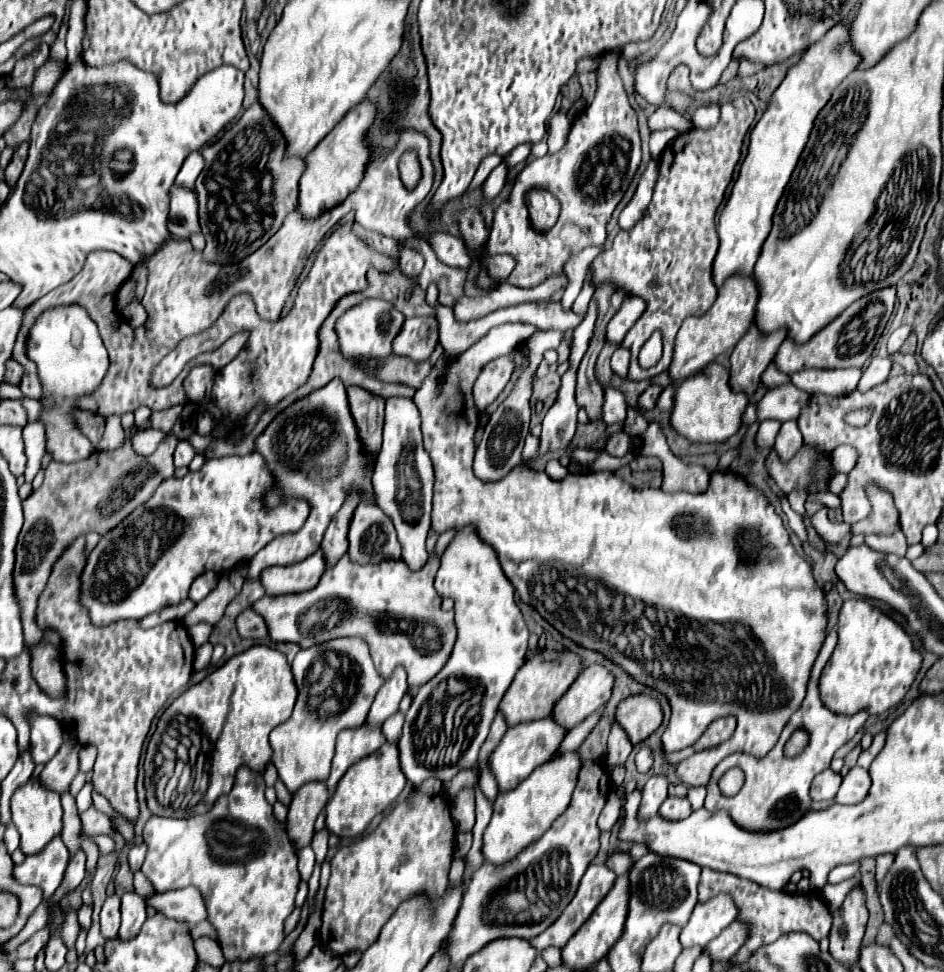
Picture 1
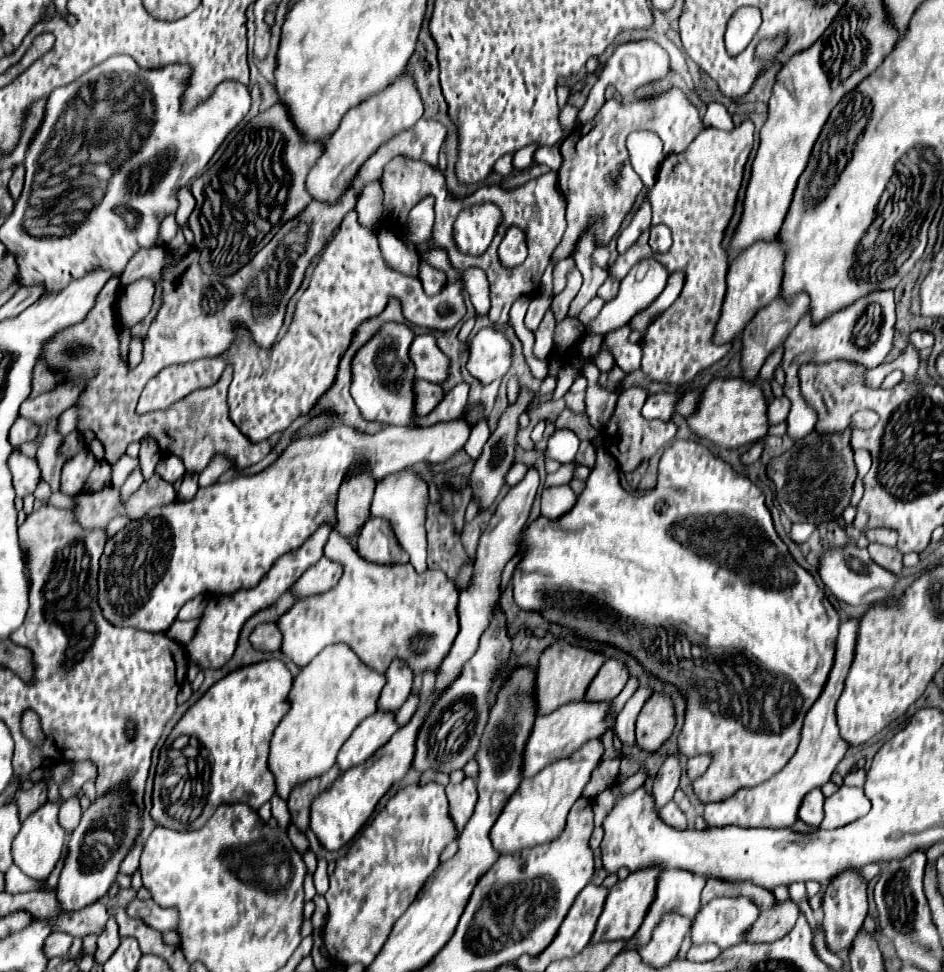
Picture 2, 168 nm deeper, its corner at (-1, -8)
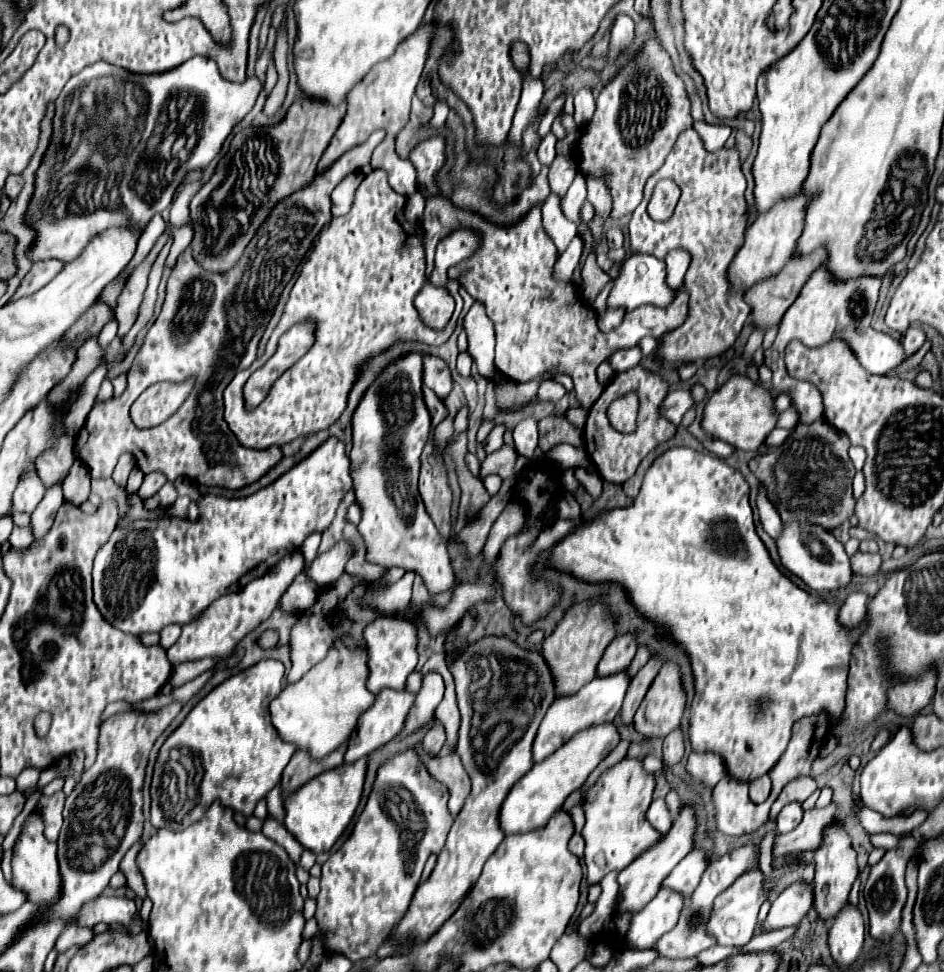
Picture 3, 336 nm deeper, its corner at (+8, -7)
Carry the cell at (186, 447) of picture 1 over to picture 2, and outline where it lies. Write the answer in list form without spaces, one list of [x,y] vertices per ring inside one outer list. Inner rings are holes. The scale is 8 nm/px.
[[[169,456],[169,458],[163,458],[157,466],[155,466],[155,474],[163,480],[167,480],[169,484],[175,484],[179,478],[183,478],[185,474],[185,466],[183,462],[177,458],[177,456]]]

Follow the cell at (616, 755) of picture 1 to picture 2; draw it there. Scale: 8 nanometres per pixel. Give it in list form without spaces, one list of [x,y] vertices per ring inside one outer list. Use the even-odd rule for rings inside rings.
[[[649,686],[639,688],[629,702],[625,704],[625,708],[619,712],[617,716],[617,724],[615,724],[615,732],[619,736],[621,742],[625,744],[635,744],[635,720],[643,708],[643,704],[649,700],[649,696],[653,694],[653,690]]]

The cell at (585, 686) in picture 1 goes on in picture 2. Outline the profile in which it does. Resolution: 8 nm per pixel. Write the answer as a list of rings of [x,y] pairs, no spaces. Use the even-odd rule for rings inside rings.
[[[609,658],[601,666],[599,674],[593,678],[585,700],[595,700],[595,702],[611,700],[623,690],[627,680],[629,680],[629,668],[623,662]]]

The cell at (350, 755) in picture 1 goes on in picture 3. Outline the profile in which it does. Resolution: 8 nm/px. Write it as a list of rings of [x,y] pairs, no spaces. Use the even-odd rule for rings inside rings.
[[[388,689],[382,691],[376,697],[374,705],[360,715],[358,725],[354,729],[354,735],[350,735],[350,739],[348,739],[348,749],[346,749],[346,755],[344,755],[344,763],[354,763],[354,761],[370,755],[372,751],[380,749],[388,741],[392,741],[398,735],[398,731],[402,729],[406,713],[410,711],[412,705],[414,705],[414,695],[408,693],[408,691],[388,691]]]

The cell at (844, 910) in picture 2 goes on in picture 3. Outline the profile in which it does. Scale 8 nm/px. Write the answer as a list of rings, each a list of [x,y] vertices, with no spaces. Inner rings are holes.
[[[834,825],[826,829],[824,839],[814,855],[816,863],[816,879],[814,879],[814,909],[820,919],[834,919],[846,905],[850,889],[858,877],[858,863],[856,863],[856,851],[852,849],[850,837],[844,833],[842,825]]]

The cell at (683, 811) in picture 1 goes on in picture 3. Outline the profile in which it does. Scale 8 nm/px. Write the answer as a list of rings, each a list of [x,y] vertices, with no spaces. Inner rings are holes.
[[[654,799],[648,813],[646,813],[646,819],[652,823],[654,829],[658,829],[662,835],[666,835],[674,823],[664,799]]]

